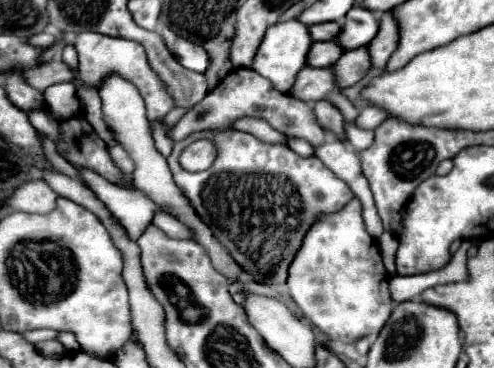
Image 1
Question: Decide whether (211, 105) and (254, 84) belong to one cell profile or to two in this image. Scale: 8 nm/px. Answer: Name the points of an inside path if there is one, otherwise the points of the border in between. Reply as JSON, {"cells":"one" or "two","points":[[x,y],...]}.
{"cells":"one","points":[[235,101]]}

